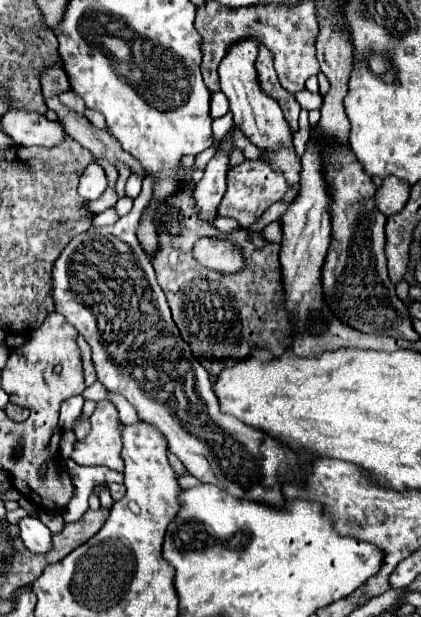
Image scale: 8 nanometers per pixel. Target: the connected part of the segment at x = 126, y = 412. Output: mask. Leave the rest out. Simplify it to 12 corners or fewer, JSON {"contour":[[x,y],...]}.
{"contour":[[107,392],[121,422],[139,420],[135,408],[117,392]]}

